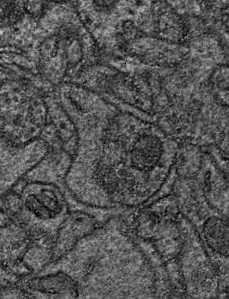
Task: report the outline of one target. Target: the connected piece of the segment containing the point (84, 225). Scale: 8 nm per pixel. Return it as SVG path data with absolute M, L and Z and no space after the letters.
M69 212L55 239L53 260L59 259L70 251L79 239L92 233L96 226L95 221L89 215Z

